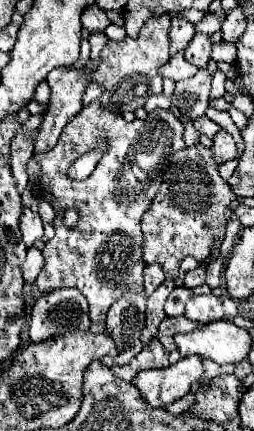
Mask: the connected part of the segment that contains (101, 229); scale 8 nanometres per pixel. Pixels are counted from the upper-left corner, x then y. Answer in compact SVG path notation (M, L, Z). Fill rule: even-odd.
M94 100L88 106L84 106L80 110L80 114L76 118L72 118L72 122L68 122L64 126L64 130L62 130L62 134L52 150L34 152L32 158L42 168L42 176L40 176L40 182L36 186L36 196L46 198L54 206L54 212L56 212L56 218L54 218L56 236L52 240L48 240L44 250L42 250L46 264L44 264L40 276L36 278L38 292L46 294L46 292L58 290L62 286L76 286L86 296L86 300L90 304L90 320L104 324L106 312L110 310L110 306L114 302L118 302L126 292L142 292L144 290L142 272L144 272L146 262L142 260L144 236L140 230L140 220L160 188L162 174L170 162L168 154L186 148L186 144L182 140L182 132L184 132L184 126L168 110L154 110L152 114L148 114L146 120L126 122L120 114L114 116L112 112L104 110L98 100ZM102 140L108 144L108 148L102 154L102 158L98 160L92 176L82 180L82 182L68 178L70 164L76 158L80 158L82 154L96 150ZM70 208L78 212L76 226L64 224L64 212Z

